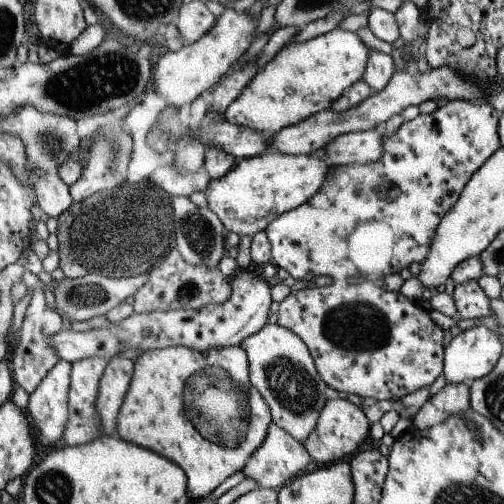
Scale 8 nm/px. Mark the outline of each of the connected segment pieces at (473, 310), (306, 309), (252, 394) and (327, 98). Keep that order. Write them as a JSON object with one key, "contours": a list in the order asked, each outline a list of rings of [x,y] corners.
{"contours":[[[[477,281],[455,283],[452,299],[460,318],[479,318],[480,316],[492,316],[489,308],[489,299],[485,297]]],[[[363,279],[348,280],[347,286],[337,286],[337,284],[326,284],[325,286],[304,287],[297,291],[290,292],[281,300],[278,306],[276,323],[283,328],[294,332],[307,347],[310,352],[314,367],[321,381],[329,387],[330,394],[343,392],[343,394],[357,394],[360,397],[371,396],[378,401],[383,399],[399,399],[403,398],[407,393],[417,390],[419,387],[429,386],[439,374],[442,372],[443,346],[441,346],[443,338],[443,330],[435,325],[429,319],[428,311],[421,308],[418,303],[409,301],[399,292],[391,292],[381,288],[378,281],[366,281]]],[[[239,346],[227,348],[209,349],[205,354],[193,349],[185,347],[167,347],[161,350],[152,350],[142,352],[134,361],[132,368],[132,377],[123,397],[121,406],[117,411],[115,419],[115,435],[127,442],[136,444],[137,446],[149,449],[159,456],[165,457],[167,460],[173,461],[186,476],[186,495],[189,501],[196,501],[207,497],[213,492],[227,476],[231,476],[234,472],[244,467],[245,461],[257,450],[257,447],[264,439],[267,427],[271,424],[270,412],[261,395],[255,390],[255,387],[248,379],[248,362],[243,350]]],[[[340,28],[302,43],[291,41],[253,75],[247,86],[242,87],[241,94],[227,106],[223,119],[267,136],[282,127],[293,126],[329,108],[343,90],[362,78],[368,50],[355,32]]]]}

